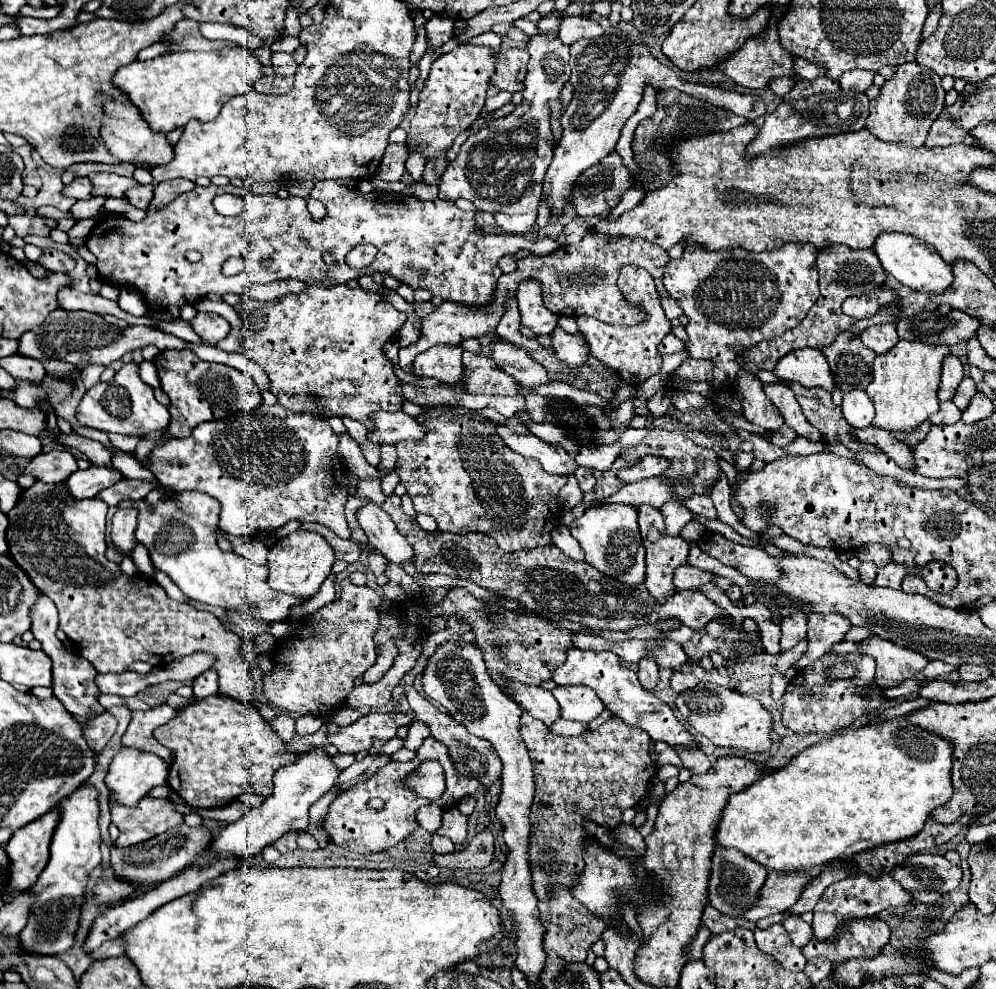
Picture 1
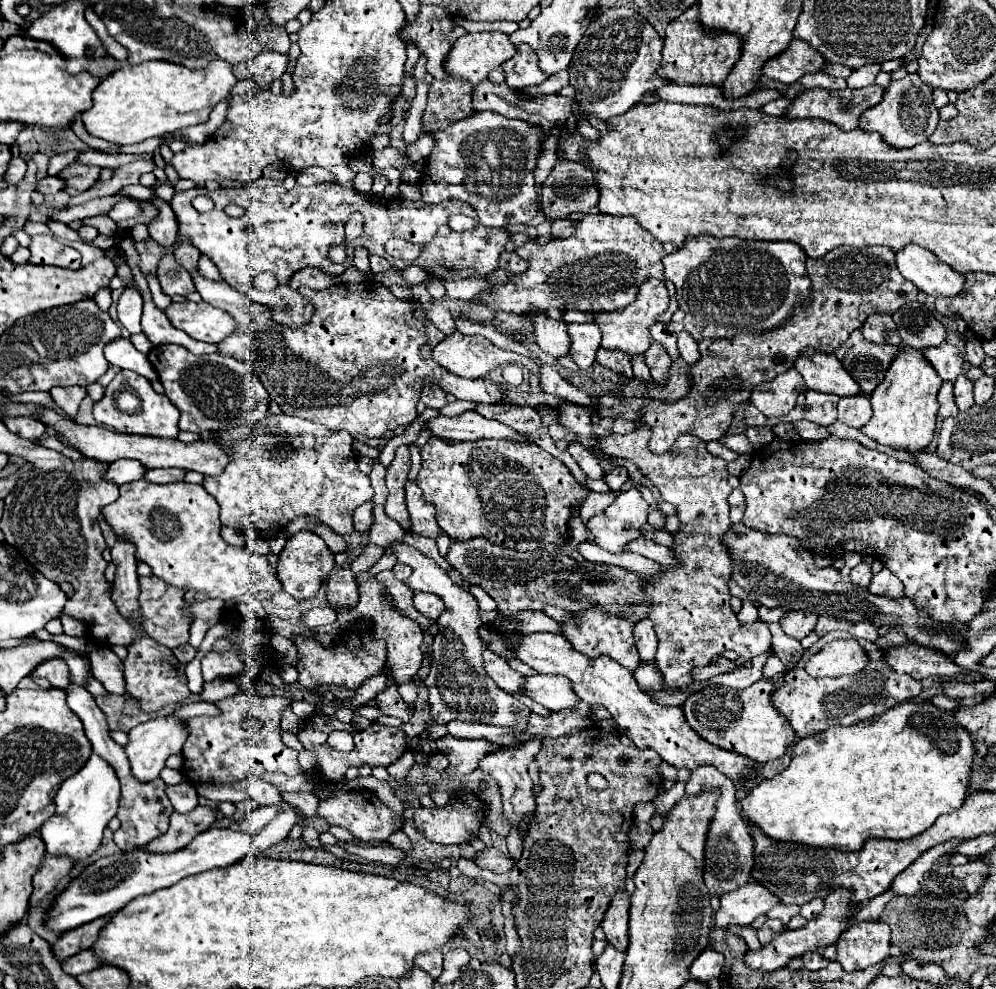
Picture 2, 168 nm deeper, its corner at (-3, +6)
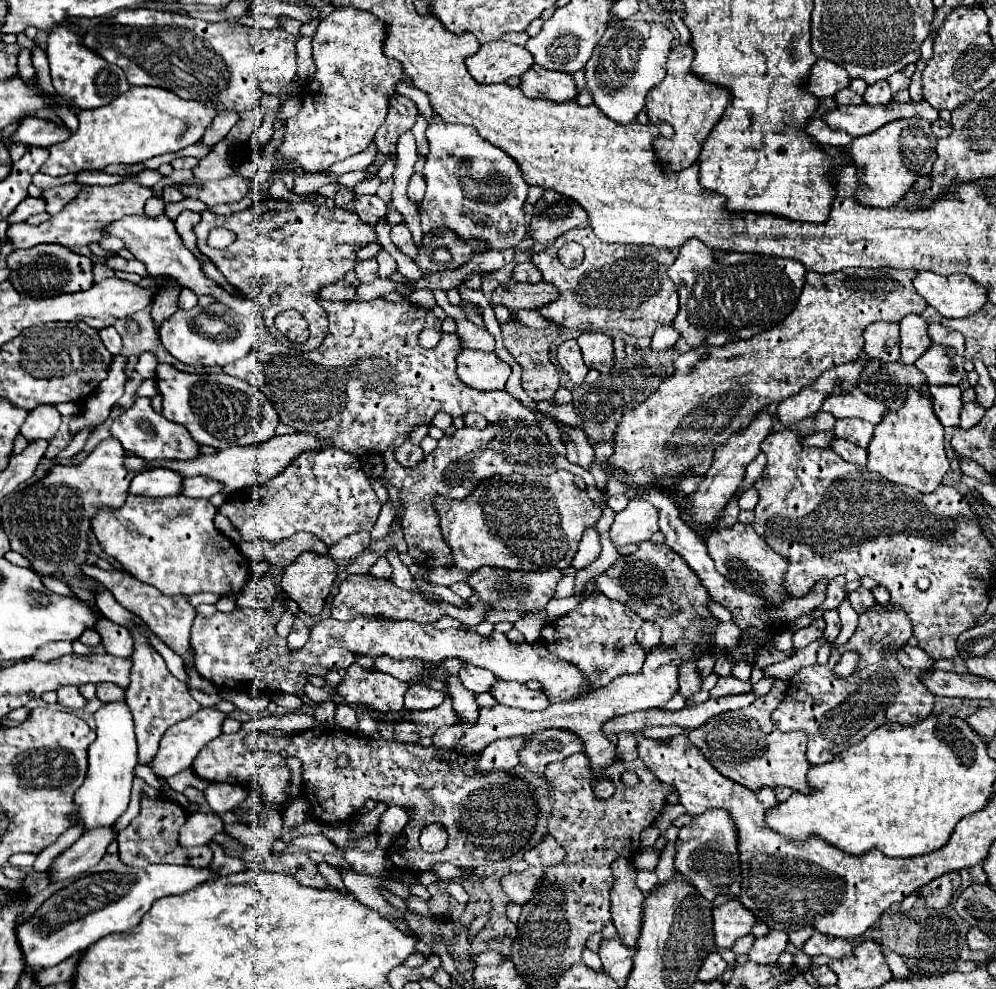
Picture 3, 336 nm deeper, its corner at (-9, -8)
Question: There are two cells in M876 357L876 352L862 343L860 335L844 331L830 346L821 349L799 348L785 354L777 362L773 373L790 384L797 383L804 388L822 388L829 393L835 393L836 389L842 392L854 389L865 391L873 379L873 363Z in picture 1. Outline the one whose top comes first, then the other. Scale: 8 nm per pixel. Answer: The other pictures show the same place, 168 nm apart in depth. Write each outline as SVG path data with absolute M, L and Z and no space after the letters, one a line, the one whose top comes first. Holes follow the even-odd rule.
M841 332L830 346L821 348L821 351L840 391L865 391L872 382L873 363L877 355L862 343L857 333Z
M799 348L777 362L774 375L804 388L822 388L829 393L837 389L834 376L821 349Z

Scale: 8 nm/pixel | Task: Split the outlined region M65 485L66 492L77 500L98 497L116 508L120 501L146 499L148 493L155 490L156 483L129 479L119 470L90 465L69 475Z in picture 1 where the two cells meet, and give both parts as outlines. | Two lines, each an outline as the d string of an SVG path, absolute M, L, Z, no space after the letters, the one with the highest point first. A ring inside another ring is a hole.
M90 465L87 469L76 470L65 479L66 492L71 497L79 499L91 499L97 494L114 486L119 480L125 478L119 470Z
M122 478L114 486L105 488L97 494L109 507L116 508L120 501L140 501L146 499L156 483L146 480Z

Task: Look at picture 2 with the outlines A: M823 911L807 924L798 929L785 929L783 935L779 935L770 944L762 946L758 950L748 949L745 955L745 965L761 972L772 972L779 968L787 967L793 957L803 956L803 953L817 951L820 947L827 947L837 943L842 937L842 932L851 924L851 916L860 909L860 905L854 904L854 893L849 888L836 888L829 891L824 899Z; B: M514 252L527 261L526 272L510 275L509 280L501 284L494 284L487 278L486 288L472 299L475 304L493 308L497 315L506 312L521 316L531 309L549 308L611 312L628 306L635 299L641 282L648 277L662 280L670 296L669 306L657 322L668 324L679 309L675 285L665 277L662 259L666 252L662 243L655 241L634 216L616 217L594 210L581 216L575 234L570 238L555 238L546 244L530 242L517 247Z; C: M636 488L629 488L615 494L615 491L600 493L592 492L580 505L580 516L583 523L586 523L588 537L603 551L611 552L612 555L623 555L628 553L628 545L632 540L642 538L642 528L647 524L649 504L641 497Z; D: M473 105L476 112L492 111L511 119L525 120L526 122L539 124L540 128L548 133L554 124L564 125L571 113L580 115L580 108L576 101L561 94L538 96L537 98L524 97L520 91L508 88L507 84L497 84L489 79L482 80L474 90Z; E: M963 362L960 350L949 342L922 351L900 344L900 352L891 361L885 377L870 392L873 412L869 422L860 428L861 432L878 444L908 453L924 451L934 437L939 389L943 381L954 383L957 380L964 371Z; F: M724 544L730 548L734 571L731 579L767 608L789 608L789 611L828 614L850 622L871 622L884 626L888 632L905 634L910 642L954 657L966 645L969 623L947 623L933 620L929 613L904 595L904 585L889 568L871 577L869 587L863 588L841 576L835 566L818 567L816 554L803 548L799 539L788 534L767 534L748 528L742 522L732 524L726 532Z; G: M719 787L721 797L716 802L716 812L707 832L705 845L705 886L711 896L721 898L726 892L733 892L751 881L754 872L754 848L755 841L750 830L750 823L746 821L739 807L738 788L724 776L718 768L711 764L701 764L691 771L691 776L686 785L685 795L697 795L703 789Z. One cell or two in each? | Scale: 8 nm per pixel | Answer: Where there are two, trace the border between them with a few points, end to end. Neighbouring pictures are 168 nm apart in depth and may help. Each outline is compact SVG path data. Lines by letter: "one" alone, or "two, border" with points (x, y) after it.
A: one
B: one
C: two, border (617, 496), (609, 505), (593, 515), (586, 523)
D: one
E: two, border (922, 350), (926, 360), (944, 380)
F: two, border (868, 587), (870, 591), (876, 592), (879, 595), (890, 597), (904, 595)
G: one

